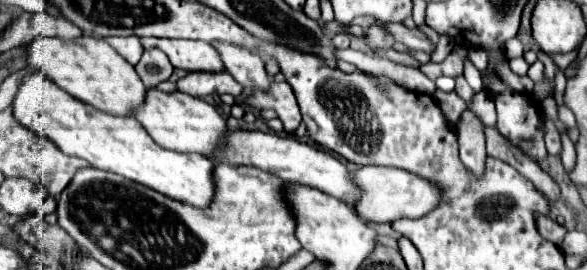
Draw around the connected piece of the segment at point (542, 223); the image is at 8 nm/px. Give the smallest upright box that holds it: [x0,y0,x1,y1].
[537,216,565,244]

